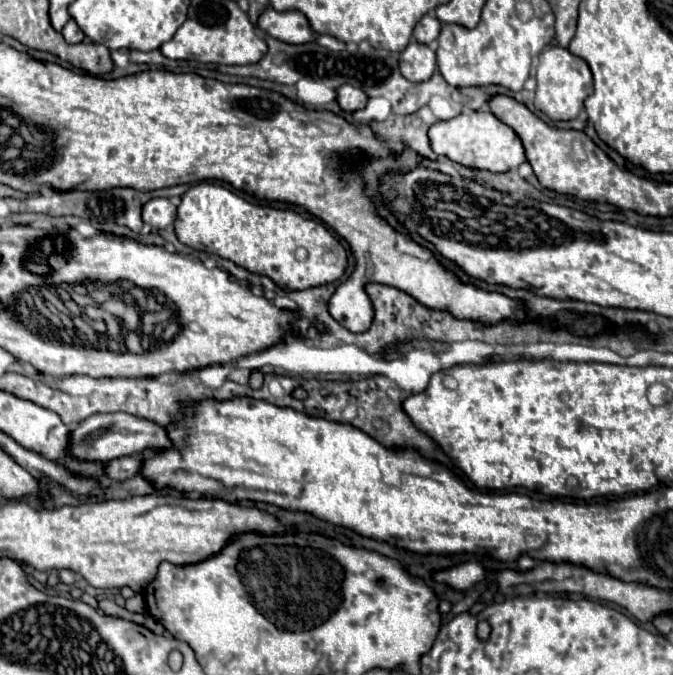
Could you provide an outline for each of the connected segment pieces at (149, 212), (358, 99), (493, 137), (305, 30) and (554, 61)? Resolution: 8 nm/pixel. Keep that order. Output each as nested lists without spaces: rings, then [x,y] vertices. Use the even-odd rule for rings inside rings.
[[[150,199],[142,209],[144,223],[150,223],[156,229],[166,229],[170,223],[174,223],[176,207],[168,199]]]
[[[342,85],[338,91],[338,105],[342,111],[348,111],[348,113],[354,113],[358,109],[364,109],[366,107],[366,93],[358,87],[352,87],[352,85]]]
[[[484,111],[462,113],[454,119],[438,121],[430,127],[428,137],[430,137],[434,153],[444,155],[466,167],[486,169],[492,173],[504,173],[510,169],[518,169],[526,161],[522,141],[514,133],[514,129],[510,129],[506,123],[496,119],[492,113],[484,113]]]
[[[268,7],[258,19],[258,27],[266,31],[270,37],[276,37],[278,41],[288,41],[292,45],[304,45],[304,41],[316,41],[314,29],[308,25],[308,19],[300,11],[278,13],[272,7]]]
[[[548,47],[544,49],[538,59],[536,59],[536,97],[534,97],[534,107],[542,111],[546,117],[552,121],[570,121],[576,119],[584,99],[592,93],[592,73],[590,67],[584,59],[572,55],[568,49],[562,47]]]

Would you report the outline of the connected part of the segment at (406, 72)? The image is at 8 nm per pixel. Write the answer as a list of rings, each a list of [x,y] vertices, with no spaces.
[[[410,41],[400,55],[400,71],[408,81],[428,81],[436,73],[436,55],[428,45]]]

